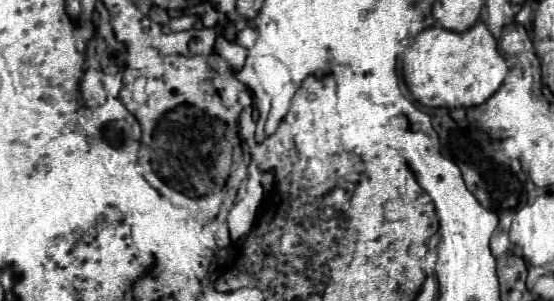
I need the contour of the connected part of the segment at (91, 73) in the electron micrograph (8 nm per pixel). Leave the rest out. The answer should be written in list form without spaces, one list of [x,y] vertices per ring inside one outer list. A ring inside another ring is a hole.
[[[86,69],[84,77],[82,77],[82,97],[86,101],[86,105],[90,107],[98,107],[106,101],[106,93],[102,89],[102,77],[96,69]]]

